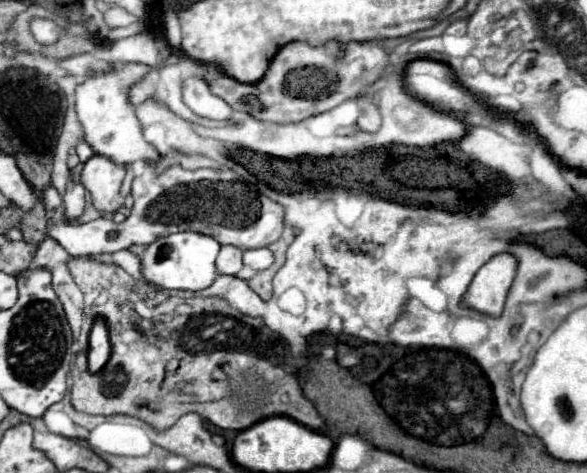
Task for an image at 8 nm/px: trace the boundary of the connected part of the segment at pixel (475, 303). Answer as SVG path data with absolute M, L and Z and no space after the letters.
M508 251L494 255L474 275L468 291L462 297L462 307L474 309L490 317L500 317L508 291L512 287L512 279L516 277L516 267L516 255Z

